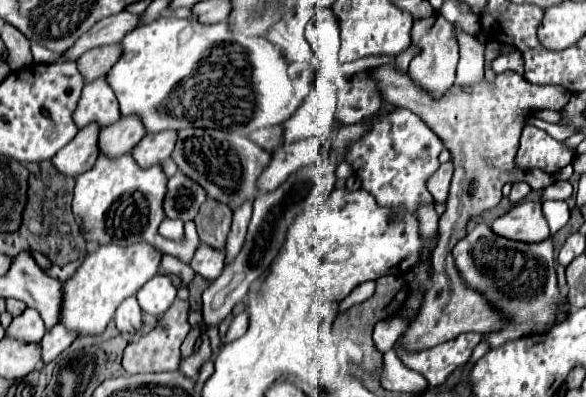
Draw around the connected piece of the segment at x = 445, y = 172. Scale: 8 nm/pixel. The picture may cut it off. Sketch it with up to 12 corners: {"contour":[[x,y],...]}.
{"contour":[[453,162],[441,164],[427,182],[435,202],[445,204]]}

